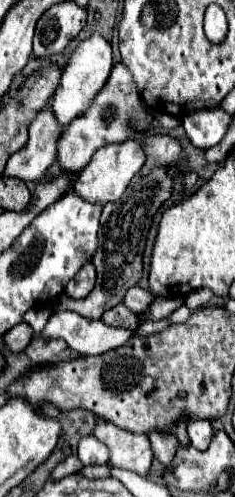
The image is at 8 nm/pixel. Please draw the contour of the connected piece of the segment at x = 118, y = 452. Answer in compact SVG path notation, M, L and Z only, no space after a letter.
M99 419L93 435L109 447L113 467L131 469L139 475L149 473L151 463L153 463L153 453L151 453L147 435L125 431L103 419Z

